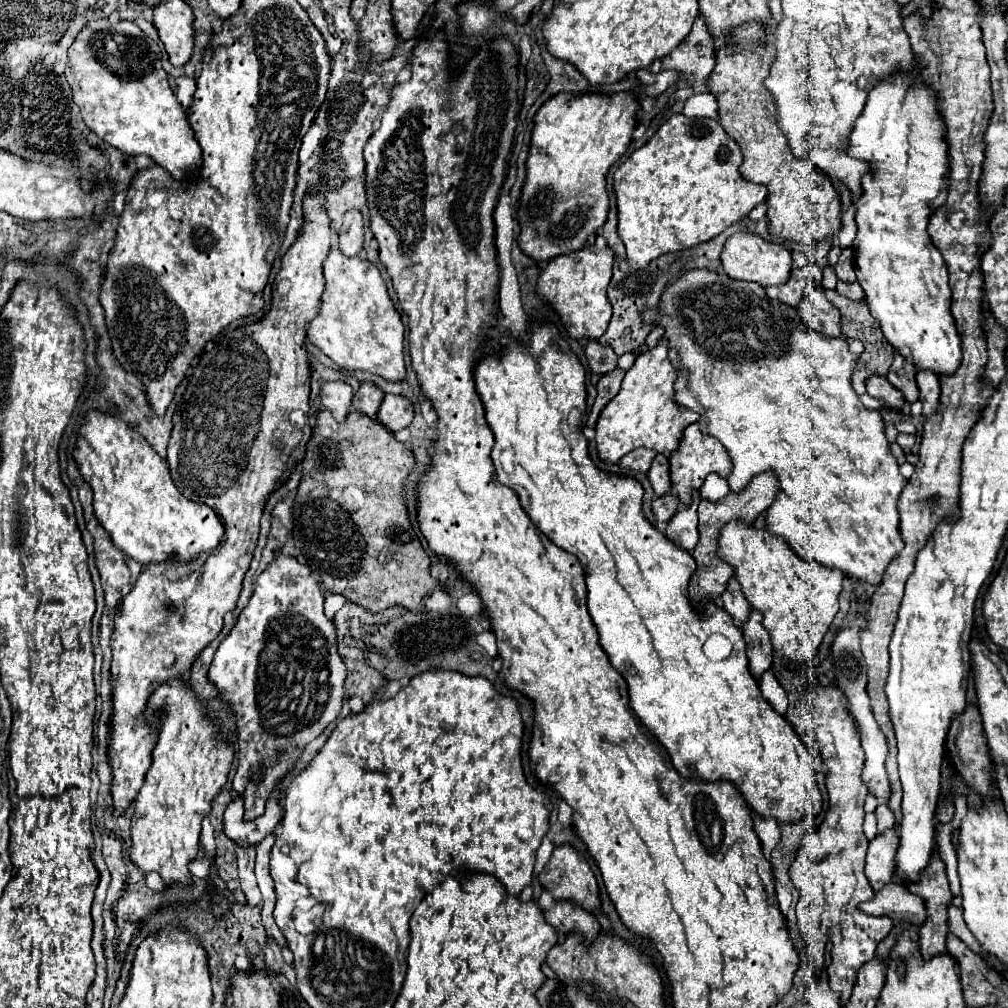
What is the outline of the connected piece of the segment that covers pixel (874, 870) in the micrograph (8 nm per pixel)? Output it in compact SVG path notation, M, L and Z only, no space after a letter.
M885 830L883 834L877 834L869 842L865 876L875 892L879 892L887 882L891 882L893 858L895 858L897 846L899 846L899 836L895 830Z

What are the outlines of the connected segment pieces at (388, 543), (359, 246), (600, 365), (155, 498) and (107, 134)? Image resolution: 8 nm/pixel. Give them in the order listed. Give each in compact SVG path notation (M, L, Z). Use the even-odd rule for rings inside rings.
M327 410L317 414L313 434L307 442L297 496L293 500L291 532L297 550L305 554L305 560L319 578L321 588L345 596L349 602L363 606L371 614L383 612L389 606L405 606L411 612L421 612L425 610L421 598L435 588L443 588L429 574L429 556L411 528L401 494L403 482L413 466L415 458L411 450L393 440L393 434L377 420L371 420L361 412L351 412L347 414L347 420L339 424Z
M355 210L343 214L343 224L339 228L339 250L345 256L357 256L363 250L363 218Z
M589 340L585 346L585 356L589 370L593 374L607 374L617 368L617 356L609 346L599 344L597 340Z
M89 410L85 414L85 422L77 432L77 446L73 450L73 458L83 480L93 488L95 516L99 518L101 526L111 534L113 544L129 558L141 564L165 562L169 558L193 560L201 552L217 548L223 536L223 524L217 514L207 504L187 500L171 482L167 462L149 446L149 442L139 432L135 432L121 418L101 410Z
M107 18L87 22L87 26L77 34L75 42L69 48L69 64L65 74L73 92L73 102L81 110L83 122L101 140L125 154L149 156L177 180L197 172L199 144L193 140L193 130L187 122L187 114L175 98L167 82L167 74L161 68L159 44L153 42L137 24L127 20L111 24Z

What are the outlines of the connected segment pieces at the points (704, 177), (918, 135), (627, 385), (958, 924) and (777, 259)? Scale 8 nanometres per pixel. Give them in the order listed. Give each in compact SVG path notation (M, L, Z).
M683 114L671 116L639 150L635 150L635 152L615 170L615 174L613 174L613 190L615 190L615 196L617 196L617 234L619 234L619 238L621 238L623 244L625 244L629 266L635 268L635 270L641 270L641 268L647 268L651 260L655 260L655 258L659 258L659 256L663 256L663 254L667 254L667 252L679 252L679 250L693 248L693 246L697 246L697 244L709 242L711 238L715 238L717 234L721 234L725 228L729 228L731 224L739 222L743 216L747 216L757 204L761 204L761 202L765 200L765 196L767 196L767 188L743 180L743 176L739 174L739 164L741 164L741 160L743 160L743 154L741 154L739 144L723 132L723 128L719 126L717 120L711 120L711 118L687 118L687 116L683 116Z
M913 56L913 66L909 70L893 72L879 80L867 98L865 110L853 124L849 136L847 154L865 160L869 164L869 174L861 178L861 196L855 202L855 270L857 280L869 302L871 316L881 324L881 330L889 344L901 352L901 356L915 364L917 368L929 368L933 372L917 372L915 380L921 392L923 416L931 416L939 406L939 378L935 374L953 374L961 362L961 336L957 332L955 320L951 316L951 288L949 274L943 256L931 244L927 234L929 218L947 200L949 188L949 152L945 140L943 116L939 116L937 92L923 80L923 64Z
M661 338L655 348L647 350L635 360L623 378L619 394L601 410L595 426L595 440L599 458L603 462L615 464L635 448L649 448L657 454L673 454L679 448L683 430L699 420L699 414L689 412L673 402L673 384L679 372L669 362L665 344L667 340Z
M949 902L947 912L949 912L949 920L947 920L947 924L949 924L949 932L955 934L957 938L961 938L961 940L963 940L975 954L983 956L983 948L979 948L979 944L975 944L975 938L971 936L971 932L967 932L967 926L965 926L965 922L963 922L963 914L961 914L961 910L959 910L957 906L953 906L953 902Z
M739 232L739 234L733 234L725 242L723 252L721 252L721 266L723 266L727 276L731 276L735 280L757 282L765 288L765 286L771 286L771 284L785 284L789 280L791 252L787 248L783 248L781 244L773 244L773 242L763 240L757 234Z

